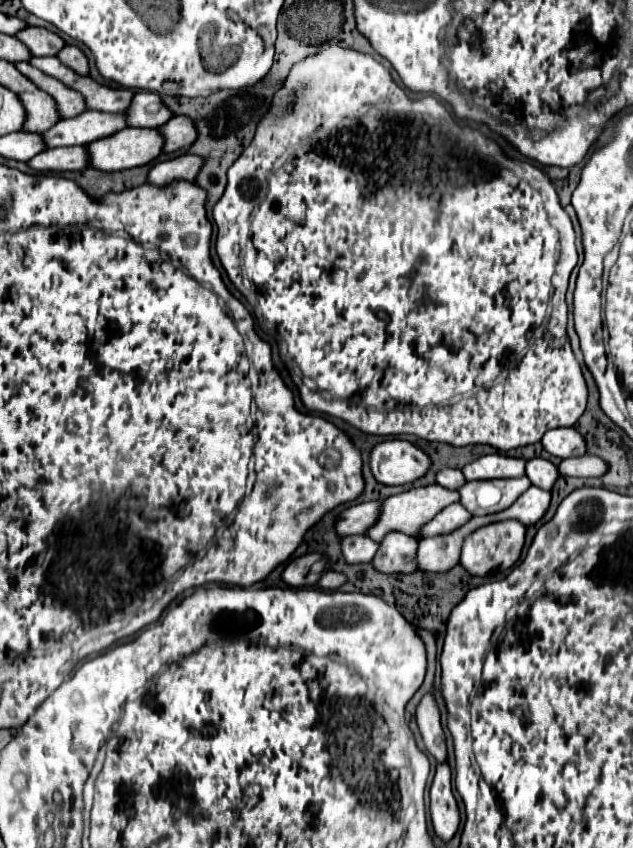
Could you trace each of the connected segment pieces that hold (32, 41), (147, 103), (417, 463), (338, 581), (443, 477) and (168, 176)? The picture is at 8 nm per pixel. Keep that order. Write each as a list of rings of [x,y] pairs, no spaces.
[[[27,26],[21,32],[17,32],[15,38],[21,40],[33,56],[55,56],[65,46],[65,42],[57,34],[33,26]]]
[[[137,92],[125,110],[125,122],[131,128],[159,128],[171,116],[159,94],[153,92]]]
[[[385,440],[373,446],[369,468],[381,484],[411,484],[429,468],[429,456],[407,440]]]
[[[327,570],[321,574],[317,586],[323,588],[323,590],[337,590],[341,584],[345,582],[345,576],[341,572],[333,572],[333,570]]]
[[[443,468],[443,470],[439,470],[435,474],[435,480],[437,480],[439,486],[451,488],[451,490],[455,490],[455,486],[461,486],[465,482],[463,474],[459,474],[457,468]]]
[[[183,154],[183,156],[171,158],[171,160],[159,162],[151,168],[151,172],[147,176],[147,184],[163,188],[163,186],[173,184],[175,180],[193,182],[195,174],[199,172],[199,166],[201,166],[201,162],[193,154]]]

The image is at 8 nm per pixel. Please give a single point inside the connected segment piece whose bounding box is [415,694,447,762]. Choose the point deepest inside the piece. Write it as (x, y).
(428, 719)

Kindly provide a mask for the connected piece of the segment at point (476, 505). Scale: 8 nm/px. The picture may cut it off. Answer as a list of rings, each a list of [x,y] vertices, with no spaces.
[[[519,476],[513,480],[479,480],[479,482],[465,482],[457,488],[459,504],[467,508],[473,516],[485,516],[499,510],[505,510],[531,486],[527,476]]]

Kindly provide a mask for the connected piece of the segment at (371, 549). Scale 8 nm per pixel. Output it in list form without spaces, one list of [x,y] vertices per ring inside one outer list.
[[[345,536],[341,538],[341,554],[347,564],[361,564],[361,562],[371,562],[375,556],[377,542],[371,538],[363,536]]]

